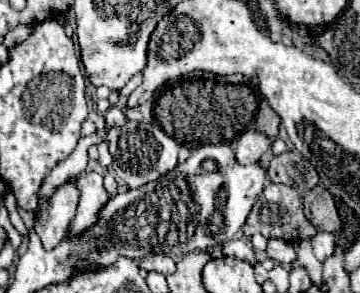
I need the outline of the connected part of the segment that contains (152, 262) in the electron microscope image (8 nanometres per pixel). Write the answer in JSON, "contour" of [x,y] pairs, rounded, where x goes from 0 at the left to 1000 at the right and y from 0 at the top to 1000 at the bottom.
{"contour":[[[431,863],[431,870],[408,870],[386,891],[386,918],[403,925],[436,925],[453,939],[469,939],[486,925],[486,884],[464,877],[458,863]]]}

